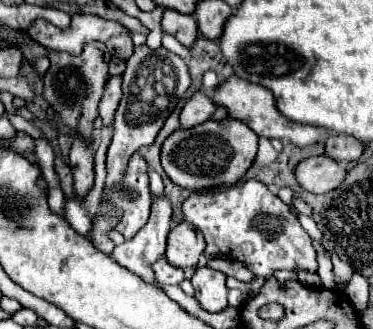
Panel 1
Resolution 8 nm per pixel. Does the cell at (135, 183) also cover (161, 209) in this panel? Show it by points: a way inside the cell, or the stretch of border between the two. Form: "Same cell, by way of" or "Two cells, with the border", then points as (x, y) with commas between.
Two cells, with the border (126, 240), (132, 239), (147, 224), (147, 221), (149, 220), (151, 214), (151, 205), (153, 197)

